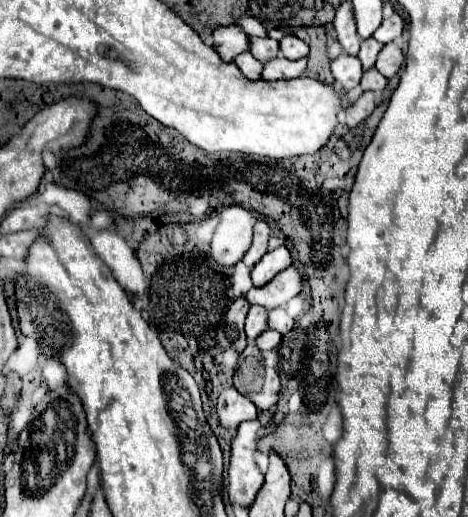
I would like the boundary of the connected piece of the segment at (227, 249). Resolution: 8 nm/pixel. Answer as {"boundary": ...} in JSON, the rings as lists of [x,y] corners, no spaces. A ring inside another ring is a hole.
{"boundary":[[[228,206],[220,212],[220,224],[212,238],[212,256],[222,266],[234,266],[252,244],[252,212],[242,206]]]}

